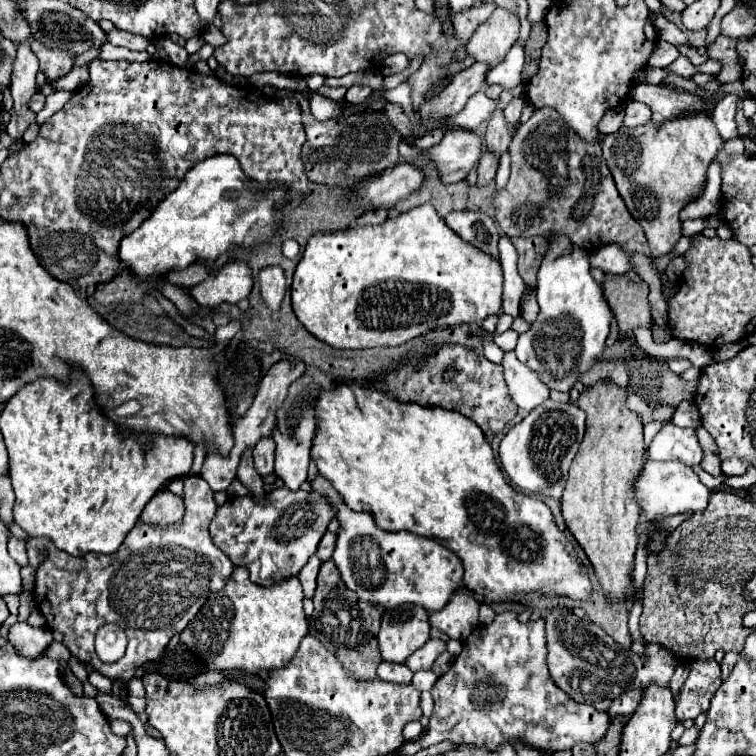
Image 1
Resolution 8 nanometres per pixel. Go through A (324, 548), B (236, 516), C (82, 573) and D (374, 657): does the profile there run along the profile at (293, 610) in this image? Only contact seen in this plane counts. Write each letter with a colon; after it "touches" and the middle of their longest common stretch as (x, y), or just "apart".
A: apart
B: touches (260, 584)
C: touches (206, 598)
D: touches (308, 625)

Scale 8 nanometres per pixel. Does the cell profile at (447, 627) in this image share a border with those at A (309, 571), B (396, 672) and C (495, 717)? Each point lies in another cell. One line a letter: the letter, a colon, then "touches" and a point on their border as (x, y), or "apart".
A: apart
B: apart
C: touches (470, 632)

